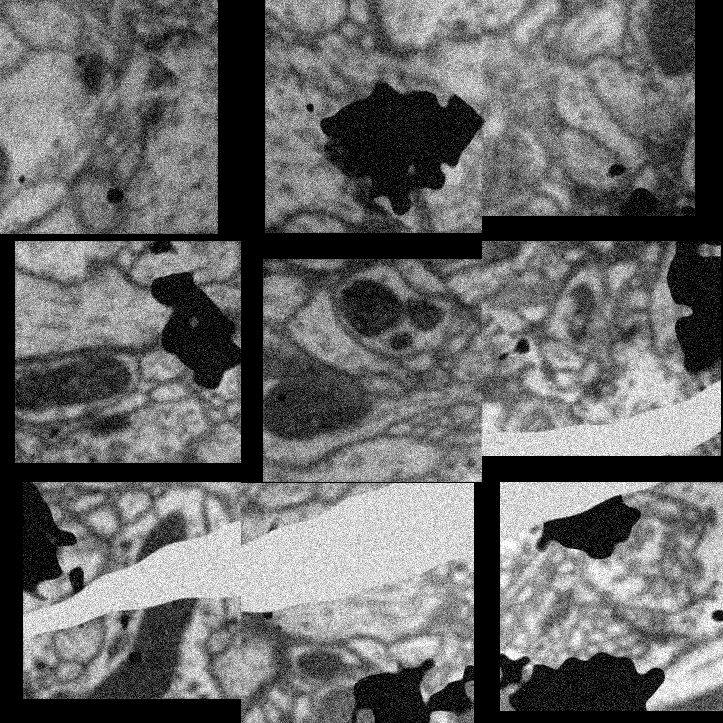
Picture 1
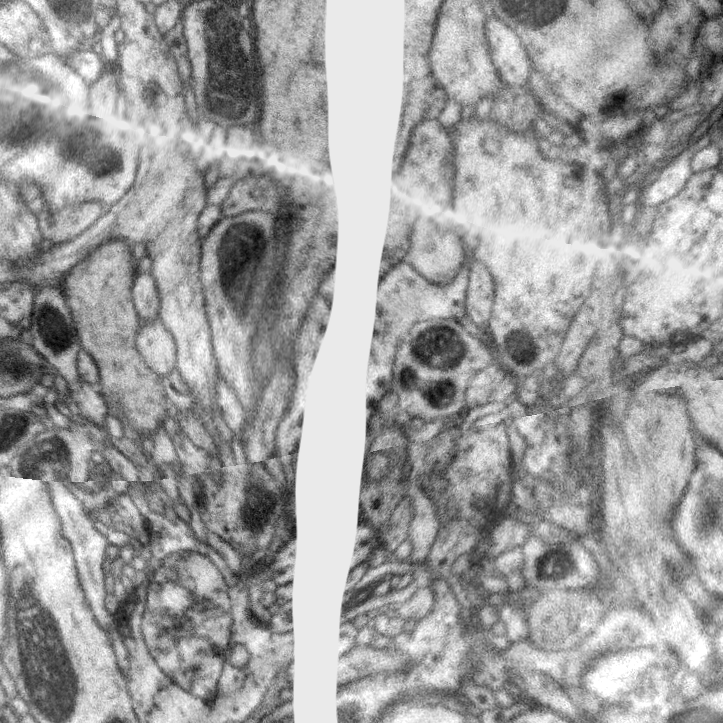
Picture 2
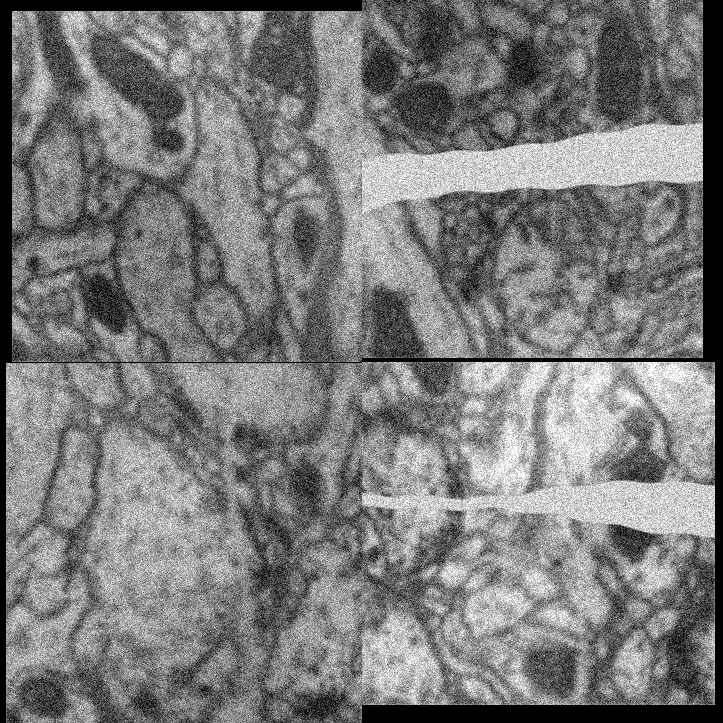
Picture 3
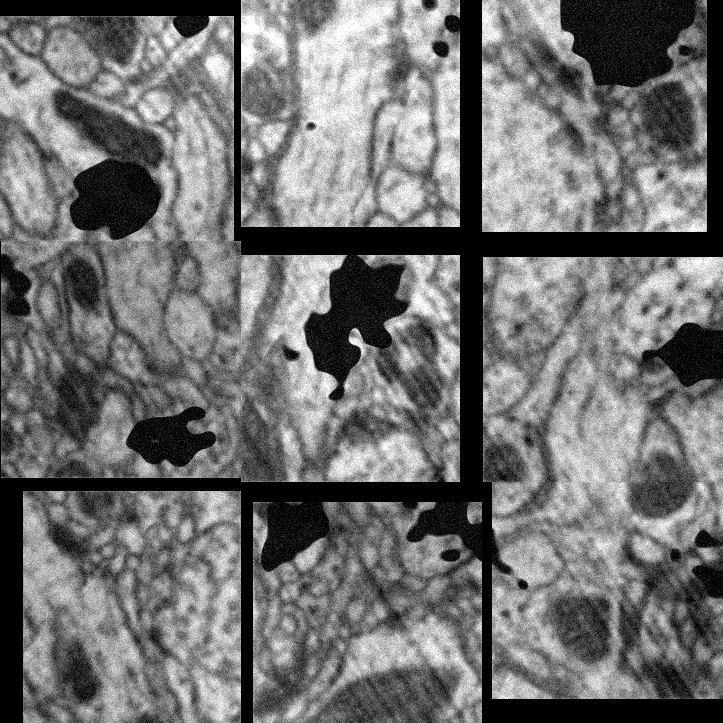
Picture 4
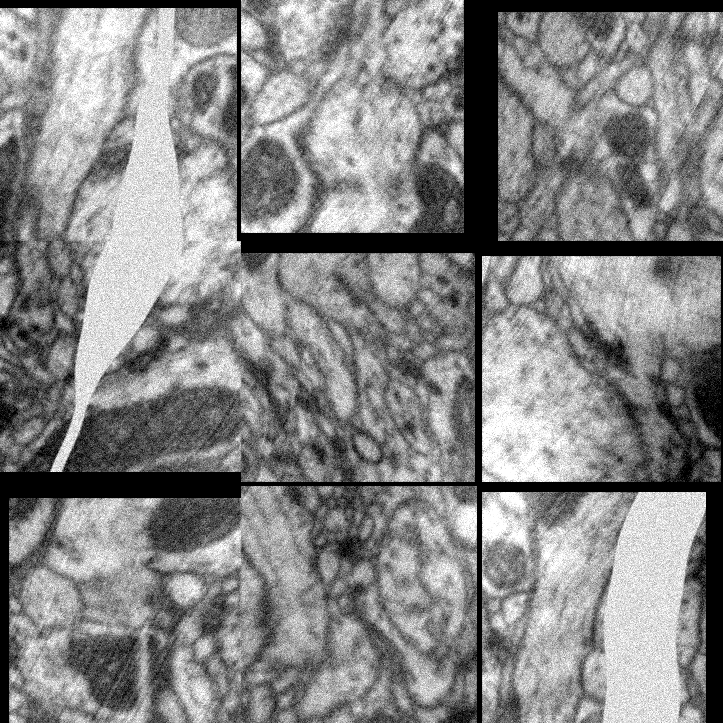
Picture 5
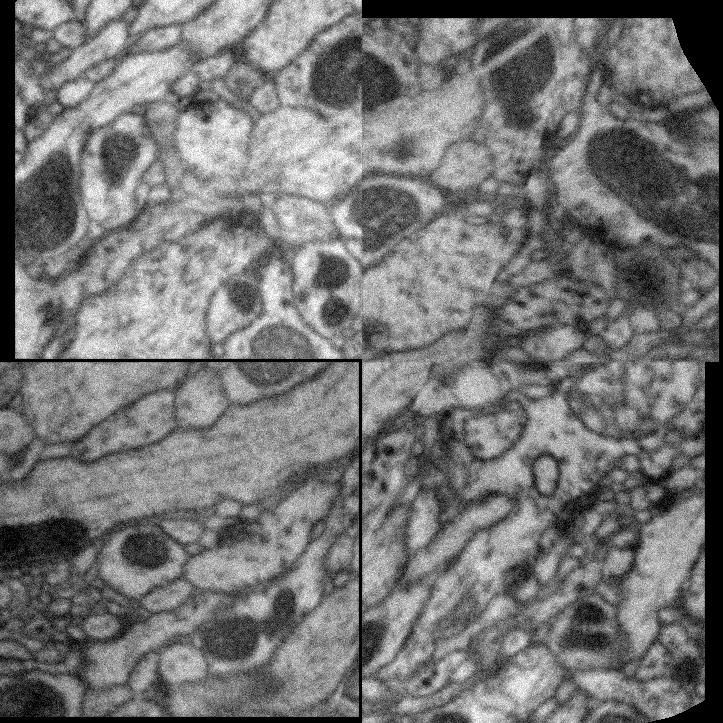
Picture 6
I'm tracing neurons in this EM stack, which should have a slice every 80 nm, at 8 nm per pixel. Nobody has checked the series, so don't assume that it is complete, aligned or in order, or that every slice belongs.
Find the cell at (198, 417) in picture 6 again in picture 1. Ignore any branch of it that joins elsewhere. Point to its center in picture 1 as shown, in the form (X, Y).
(278, 295)

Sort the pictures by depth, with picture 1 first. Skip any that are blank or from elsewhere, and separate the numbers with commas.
1, 2, 3, 4, 5, 6

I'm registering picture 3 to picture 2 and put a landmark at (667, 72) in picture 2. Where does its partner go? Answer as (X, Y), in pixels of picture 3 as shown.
(293, 393)

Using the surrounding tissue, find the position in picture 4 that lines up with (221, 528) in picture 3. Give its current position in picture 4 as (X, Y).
(574, 167)

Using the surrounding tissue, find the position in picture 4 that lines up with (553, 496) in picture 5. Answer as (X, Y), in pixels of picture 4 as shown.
(309, 19)

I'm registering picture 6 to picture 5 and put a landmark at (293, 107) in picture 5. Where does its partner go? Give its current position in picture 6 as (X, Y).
(316, 210)

